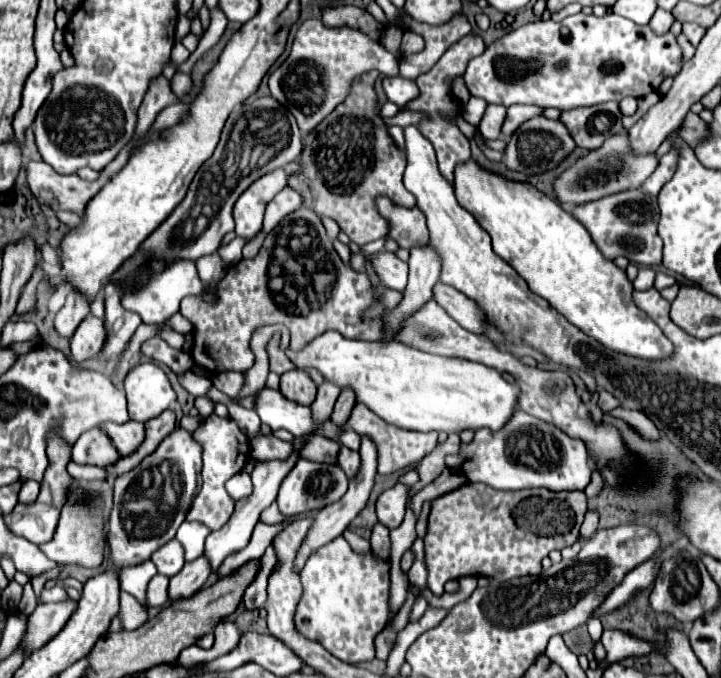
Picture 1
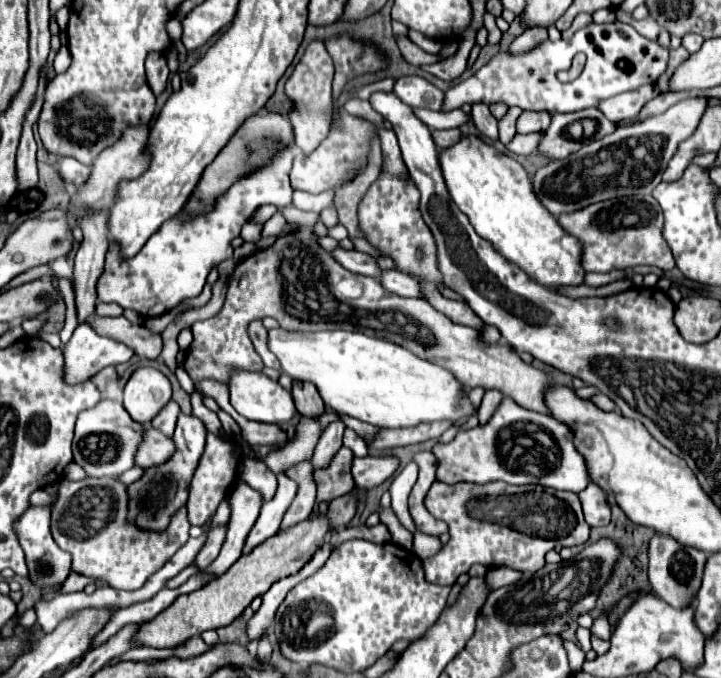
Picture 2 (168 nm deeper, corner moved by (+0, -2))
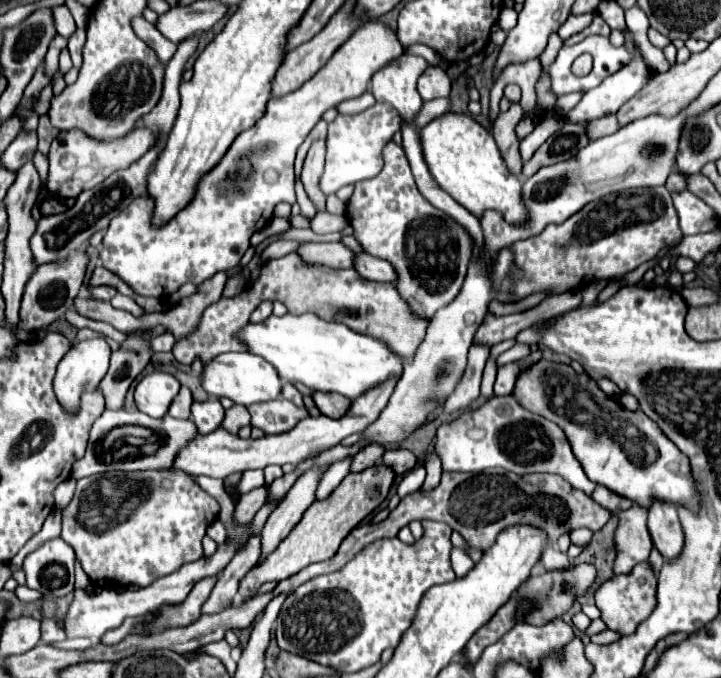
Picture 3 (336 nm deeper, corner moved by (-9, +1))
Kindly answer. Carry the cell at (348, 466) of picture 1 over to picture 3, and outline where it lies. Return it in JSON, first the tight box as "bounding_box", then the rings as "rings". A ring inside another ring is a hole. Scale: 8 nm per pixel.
{"bounding_box":[380,449,416,475],"rings":[[[392,449],[382,455],[380,463],[390,467],[396,475],[404,475],[406,471],[410,471],[416,465],[416,457],[408,449]]]}

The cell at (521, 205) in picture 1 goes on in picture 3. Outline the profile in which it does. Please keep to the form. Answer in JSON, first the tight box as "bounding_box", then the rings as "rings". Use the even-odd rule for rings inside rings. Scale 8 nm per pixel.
{"bounding_box":[422,113,528,225],"rings":[[[448,113],[428,123],[422,131],[422,147],[428,169],[436,183],[454,197],[472,215],[480,217],[488,209],[498,211],[506,223],[524,225],[528,223],[528,209],[522,199],[522,177],[512,175],[504,163],[504,157],[488,129],[484,129],[474,117]]]}

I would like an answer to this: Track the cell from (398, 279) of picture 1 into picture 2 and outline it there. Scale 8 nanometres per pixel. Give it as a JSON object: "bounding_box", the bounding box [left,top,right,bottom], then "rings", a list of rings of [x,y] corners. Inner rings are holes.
{"bounding_box":[331,248,379,276],"rings":[[[335,248],[331,252],[331,256],[347,270],[355,272],[355,274],[363,274],[363,276],[379,276],[379,266],[375,264],[375,260],[369,254],[357,252],[357,250],[343,250],[343,248]]]}

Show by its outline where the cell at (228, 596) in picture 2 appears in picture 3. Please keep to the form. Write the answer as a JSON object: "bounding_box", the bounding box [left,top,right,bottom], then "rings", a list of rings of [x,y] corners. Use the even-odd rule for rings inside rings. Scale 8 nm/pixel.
{"bounding_box":[238,465,394,601],"rings":[[[374,465],[360,473],[346,475],[344,481],[338,485],[338,489],[328,499],[314,501],[310,505],[302,521],[290,531],[286,539],[280,541],[280,545],[272,551],[272,555],[268,555],[262,563],[254,565],[246,573],[246,577],[240,581],[240,591],[238,591],[242,601],[252,599],[252,595],[256,595],[264,583],[270,583],[270,581],[280,583],[296,575],[310,563],[330,559],[338,551],[342,539],[386,499],[392,481],[394,481],[394,471],[390,471],[390,467],[384,467],[384,465]]]}

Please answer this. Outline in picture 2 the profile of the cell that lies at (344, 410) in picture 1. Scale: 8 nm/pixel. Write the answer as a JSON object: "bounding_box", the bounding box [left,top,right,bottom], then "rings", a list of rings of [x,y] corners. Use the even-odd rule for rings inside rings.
{"bounding_box":[311,422,345,470],"rings":[[[335,422],[333,426],[327,426],[327,430],[321,434],[319,444],[315,446],[315,452],[313,452],[313,458],[311,458],[313,470],[327,468],[331,464],[333,456],[339,452],[343,430],[345,430],[345,424],[343,422]]]}

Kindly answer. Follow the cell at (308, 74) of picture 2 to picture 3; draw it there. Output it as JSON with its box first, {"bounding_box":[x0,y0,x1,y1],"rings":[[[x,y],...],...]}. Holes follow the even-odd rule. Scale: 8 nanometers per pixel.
{"bounding_box":[302,139,326,211],"rings":[[[316,139],[306,155],[306,161],[304,161],[304,169],[302,169],[302,183],[304,183],[304,189],[308,193],[308,197],[312,199],[312,203],[316,205],[318,211],[324,211],[324,205],[326,205],[326,197],[324,193],[318,189],[318,179],[324,171],[324,151],[326,151],[326,139]]]}

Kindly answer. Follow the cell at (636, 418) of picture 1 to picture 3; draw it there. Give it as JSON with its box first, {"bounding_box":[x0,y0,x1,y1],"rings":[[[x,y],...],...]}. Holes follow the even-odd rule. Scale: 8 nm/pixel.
{"bounding_box":[514,361,700,511],"rings":[[[538,361],[518,377],[514,395],[528,411],[550,419],[564,429],[572,451],[590,481],[608,487],[644,509],[652,507],[652,499],[664,499],[664,503],[682,505],[692,511],[700,507],[700,493],[692,479],[688,457],[670,443],[648,415],[642,411],[620,411],[586,373],[578,375],[570,365]],[[608,403],[614,409],[608,409]],[[594,433],[600,433],[602,439],[594,441]],[[624,447],[630,447],[630,451],[624,451]]]}

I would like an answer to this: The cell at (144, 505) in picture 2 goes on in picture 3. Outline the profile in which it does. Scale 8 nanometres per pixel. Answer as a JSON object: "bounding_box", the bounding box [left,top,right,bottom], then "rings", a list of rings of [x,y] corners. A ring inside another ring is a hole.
{"bounding_box":[192,401,224,435],"rings":[[[206,401],[206,403],[194,403],[192,405],[192,421],[198,429],[198,435],[206,435],[212,433],[220,427],[224,419],[224,407],[220,405],[220,401]]]}

